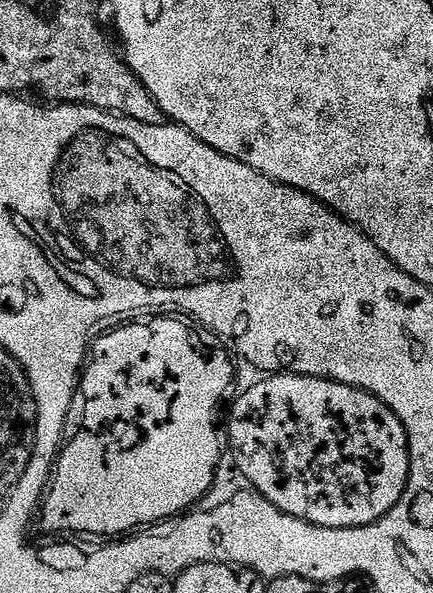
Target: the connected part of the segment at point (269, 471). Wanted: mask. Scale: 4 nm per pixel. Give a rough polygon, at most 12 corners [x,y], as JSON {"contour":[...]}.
{"contour":[[327,378],[237,403],[240,476],[353,526],[410,484],[401,420]]}

